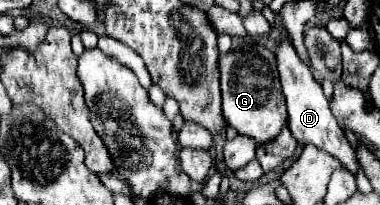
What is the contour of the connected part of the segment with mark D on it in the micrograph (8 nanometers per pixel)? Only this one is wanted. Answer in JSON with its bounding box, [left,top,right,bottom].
[277,34,357,174]

